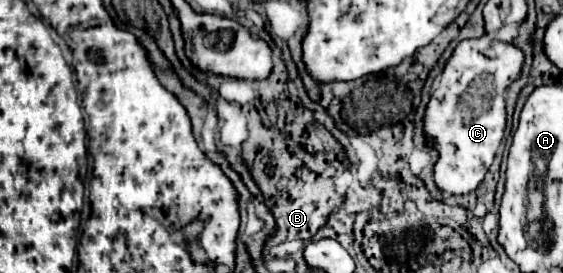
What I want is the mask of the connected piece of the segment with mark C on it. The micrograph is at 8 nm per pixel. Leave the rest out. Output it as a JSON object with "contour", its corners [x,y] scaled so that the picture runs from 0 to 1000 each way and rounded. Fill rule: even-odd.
{"contour":[[[819,150],[801,216],[790,238],[790,260],[783,275],[780,319],[766,341],[766,370],[755,407],[755,495],[769,516],[769,531],[780,546],[780,590],[773,604],[773,670],[787,707],[805,707],[805,714],[829,714],[847,692],[847,678],[858,663],[865,619],[876,597],[876,575],[897,502],[897,465],[901,465],[901,407],[897,407],[897,333],[901,319],[925,282],[933,201],[922,172],[911,158],[893,158],[893,150]],[[872,275],[872,311],[869,326],[854,319],[854,341],[847,348],[865,370],[826,370],[822,341],[833,326],[833,311],[851,289]]]}

